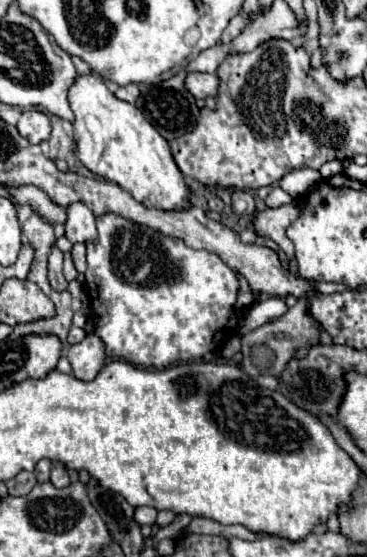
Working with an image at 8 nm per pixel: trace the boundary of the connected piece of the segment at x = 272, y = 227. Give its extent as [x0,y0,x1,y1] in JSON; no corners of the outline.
[250,200,300,260]

